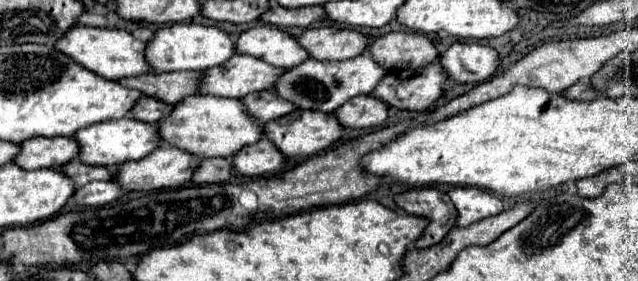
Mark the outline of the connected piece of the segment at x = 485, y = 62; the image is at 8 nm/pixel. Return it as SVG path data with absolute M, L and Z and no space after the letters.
M453 42L439 54L439 64L449 80L479 84L497 72L499 56L493 48L475 42Z

